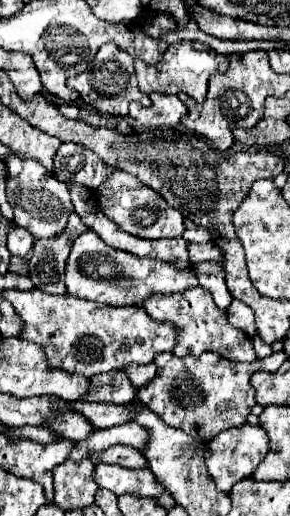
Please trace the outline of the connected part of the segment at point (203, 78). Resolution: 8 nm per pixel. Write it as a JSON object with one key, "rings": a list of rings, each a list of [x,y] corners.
{"rings":[[[176,42],[176,44],[170,44],[166,48],[166,52],[162,54],[162,60],[156,66],[148,66],[148,64],[136,60],[134,70],[136,70],[136,78],[138,78],[138,88],[144,94],[184,92],[184,94],[192,96],[194,100],[204,102],[208,78],[210,78],[210,74],[214,74],[218,70],[218,62],[216,62],[216,54],[202,42]]]}

